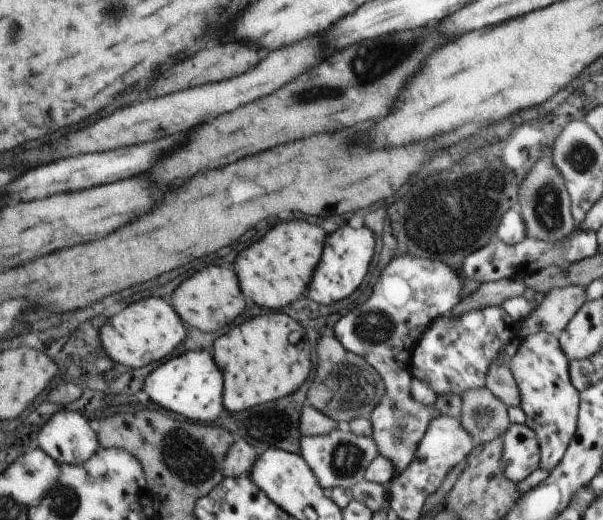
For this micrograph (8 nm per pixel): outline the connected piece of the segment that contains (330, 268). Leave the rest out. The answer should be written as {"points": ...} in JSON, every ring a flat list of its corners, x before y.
{"points":[[343,225,341,229,333,231,329,235,329,249,325,249,325,257,320,257,321,269,316,270,317,277,313,277,313,285,309,287,309,297,317,301,317,305,329,305,349,297,359,287,369,269,373,247,373,235,366,227,351,229]]}

